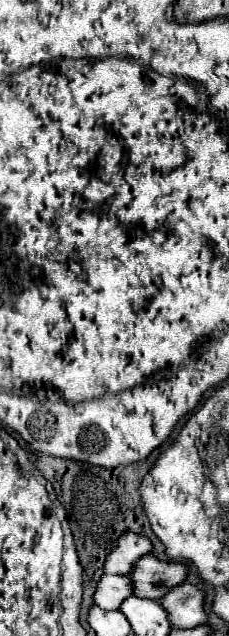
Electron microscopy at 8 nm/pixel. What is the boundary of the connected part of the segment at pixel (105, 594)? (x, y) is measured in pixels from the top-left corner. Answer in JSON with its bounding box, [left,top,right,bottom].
[93,574,131,610]

